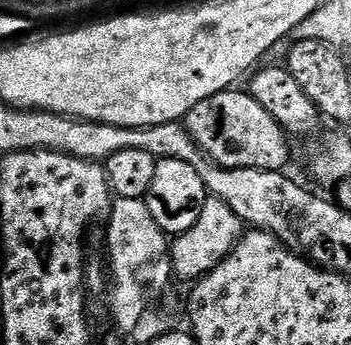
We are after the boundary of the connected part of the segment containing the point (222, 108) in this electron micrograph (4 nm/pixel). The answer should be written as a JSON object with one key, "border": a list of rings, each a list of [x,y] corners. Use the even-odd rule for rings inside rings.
{"border":[[[238,89],[222,90],[216,96],[208,96],[208,100],[200,100],[200,104],[196,104],[196,108],[192,108],[186,114],[184,125],[187,132],[217,166],[285,171],[286,161],[290,158],[291,139],[280,123],[274,119],[272,112],[268,112],[268,108],[260,104],[260,100],[256,100],[245,89]]]}

